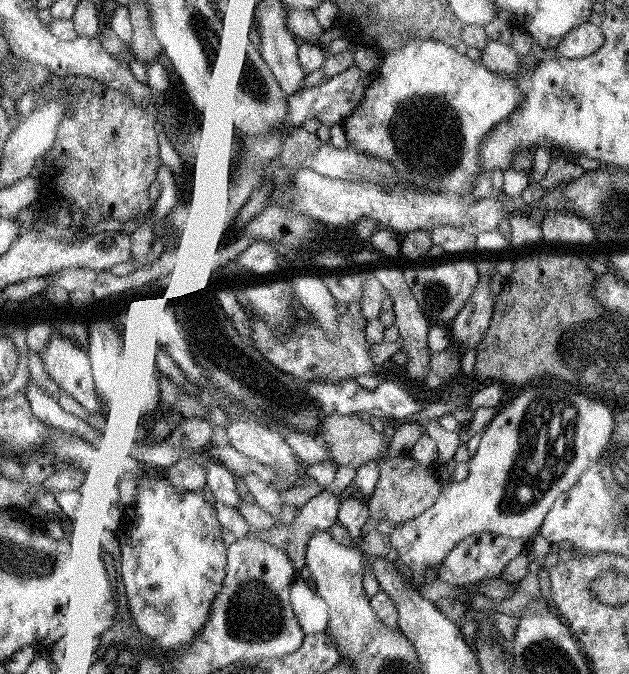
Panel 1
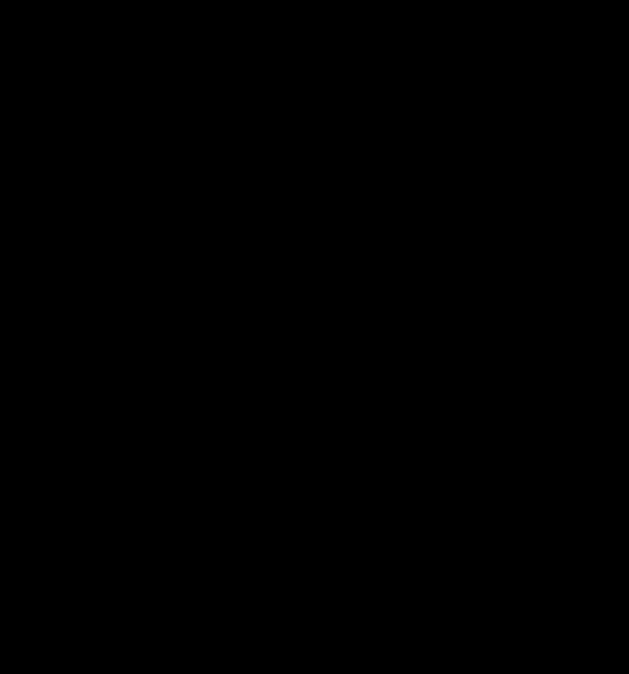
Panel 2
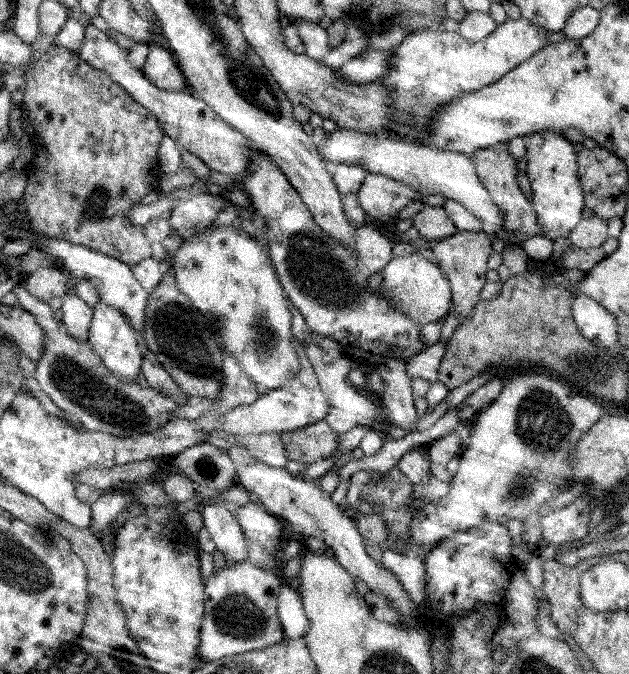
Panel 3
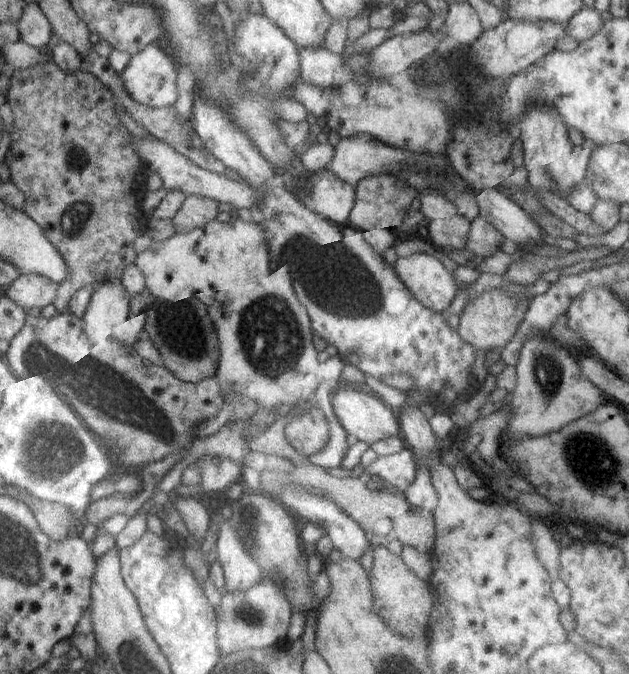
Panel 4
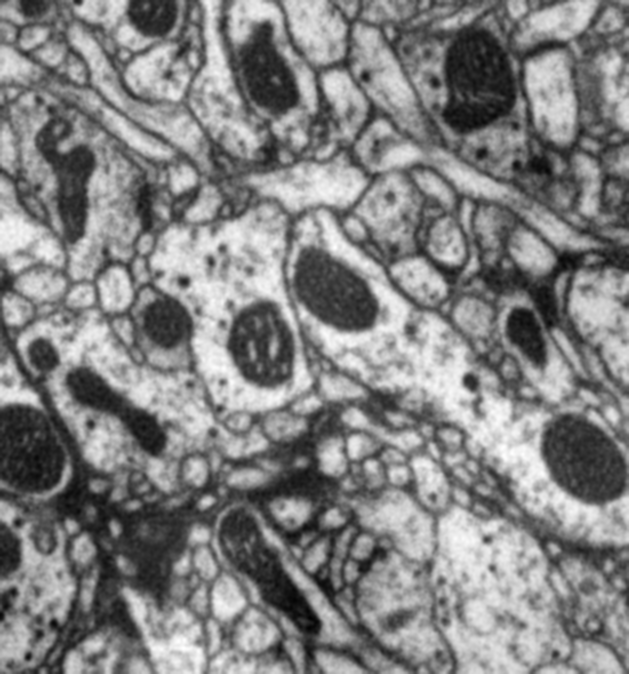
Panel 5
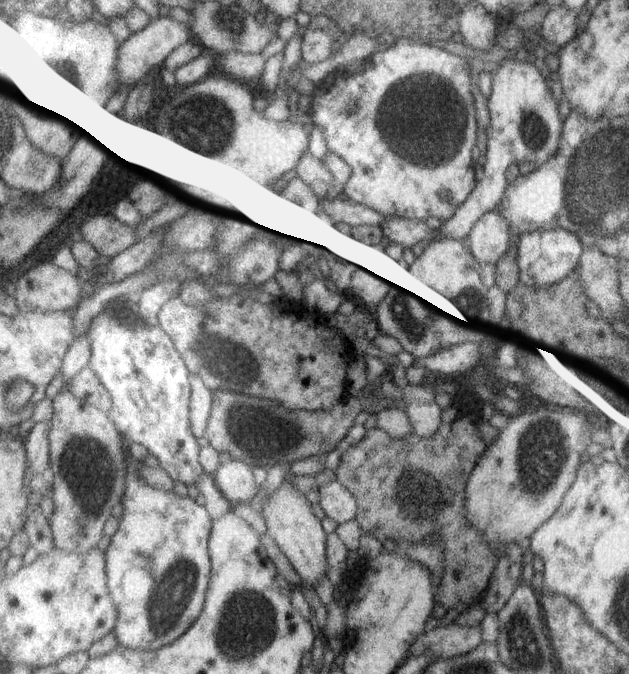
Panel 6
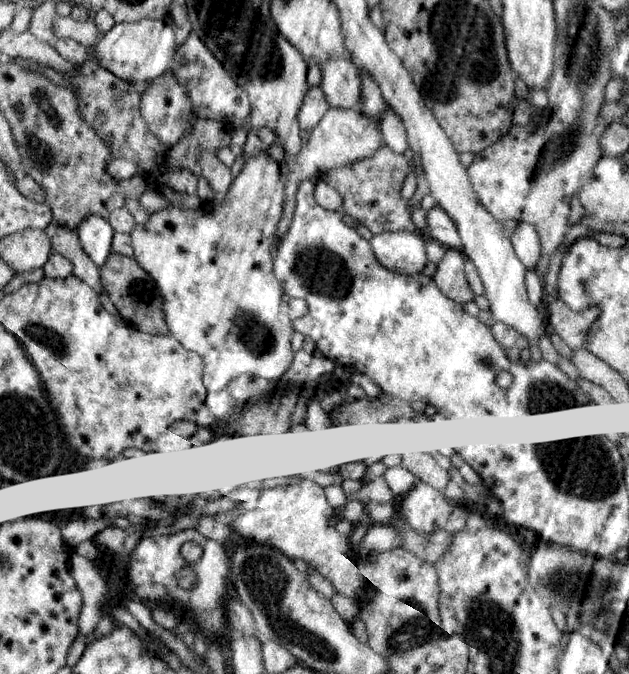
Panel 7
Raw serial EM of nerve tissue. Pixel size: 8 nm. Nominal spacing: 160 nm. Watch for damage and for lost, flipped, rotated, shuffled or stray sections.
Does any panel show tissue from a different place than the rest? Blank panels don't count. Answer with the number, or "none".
none

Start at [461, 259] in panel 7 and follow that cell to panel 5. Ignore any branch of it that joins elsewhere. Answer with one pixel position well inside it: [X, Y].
[475, 317]

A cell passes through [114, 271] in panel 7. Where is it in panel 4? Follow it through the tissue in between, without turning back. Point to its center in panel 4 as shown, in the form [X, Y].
[177, 324]

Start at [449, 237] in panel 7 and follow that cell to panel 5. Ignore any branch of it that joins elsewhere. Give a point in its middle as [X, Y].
[446, 246]

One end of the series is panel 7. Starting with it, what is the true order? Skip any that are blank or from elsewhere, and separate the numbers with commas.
7, 5, 4, 3, 1, 6

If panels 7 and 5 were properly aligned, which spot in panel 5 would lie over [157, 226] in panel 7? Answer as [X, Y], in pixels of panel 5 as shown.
[172, 250]

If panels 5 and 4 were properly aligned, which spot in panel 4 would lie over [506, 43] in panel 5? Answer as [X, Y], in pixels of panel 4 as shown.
[497, 47]

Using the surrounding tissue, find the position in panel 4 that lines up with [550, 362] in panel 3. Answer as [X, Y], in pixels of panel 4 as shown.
[559, 358]

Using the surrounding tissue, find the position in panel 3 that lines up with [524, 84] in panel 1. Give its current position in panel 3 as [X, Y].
[512, 66]

